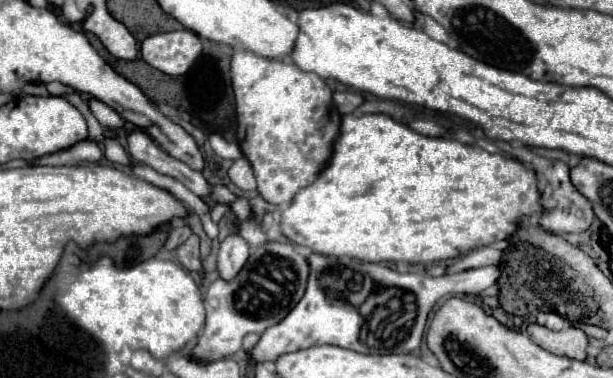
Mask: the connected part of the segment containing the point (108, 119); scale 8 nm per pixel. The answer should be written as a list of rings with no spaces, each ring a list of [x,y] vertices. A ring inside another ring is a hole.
[[[93,99],[93,101],[89,103],[89,107],[91,107],[93,115],[97,117],[97,121],[99,121],[103,127],[123,127],[121,117],[119,117],[111,107],[107,107],[105,103]]]

